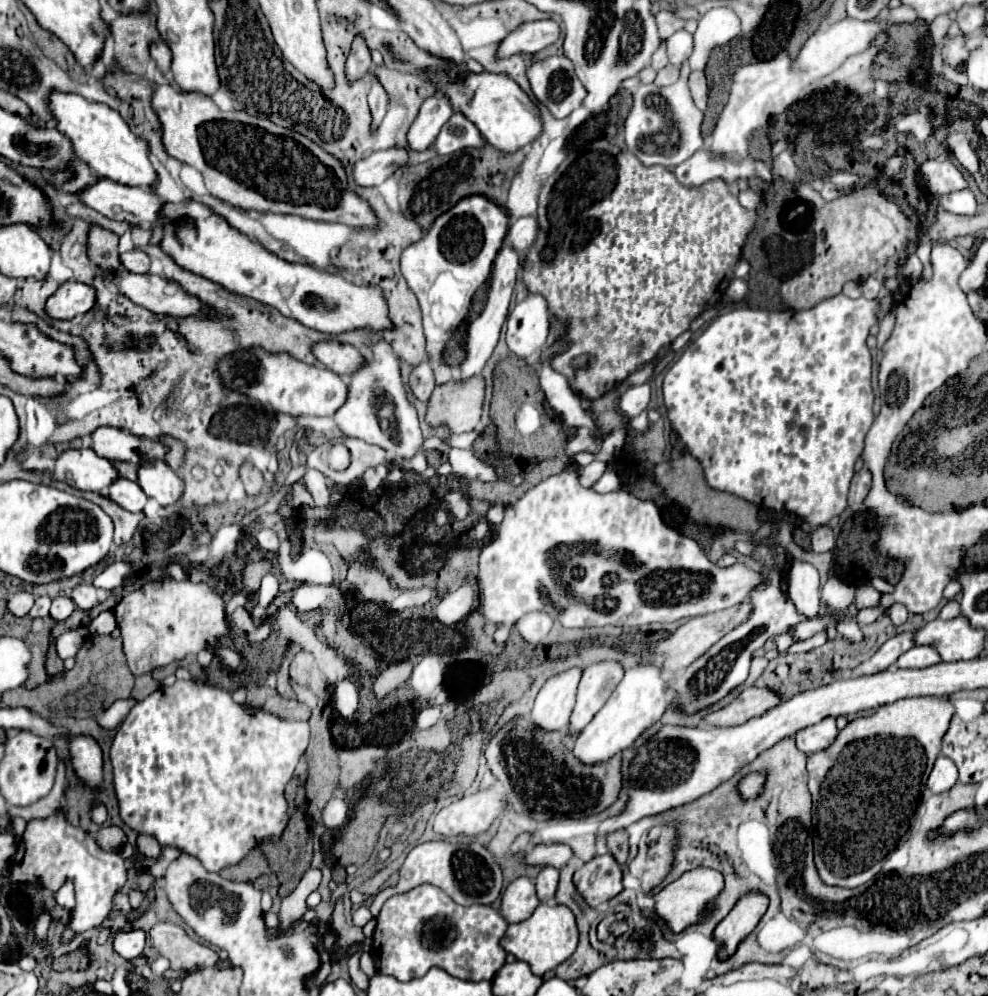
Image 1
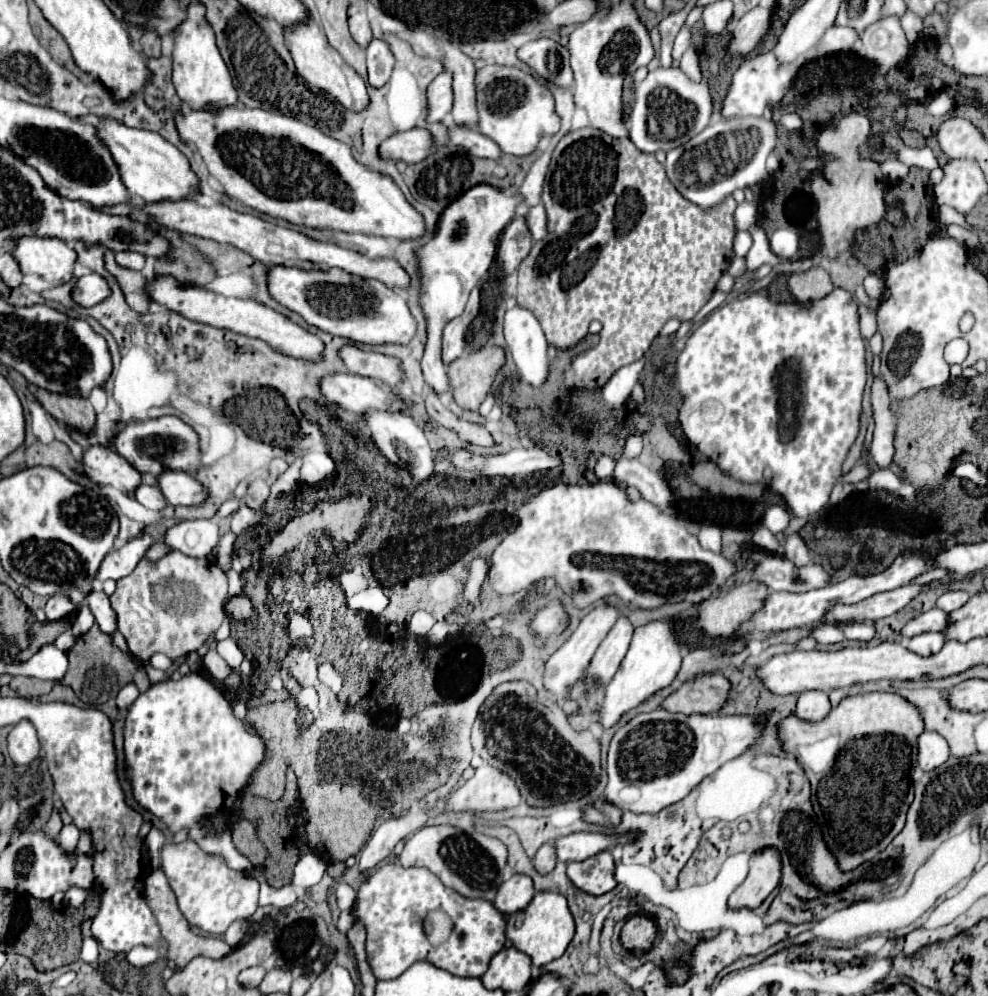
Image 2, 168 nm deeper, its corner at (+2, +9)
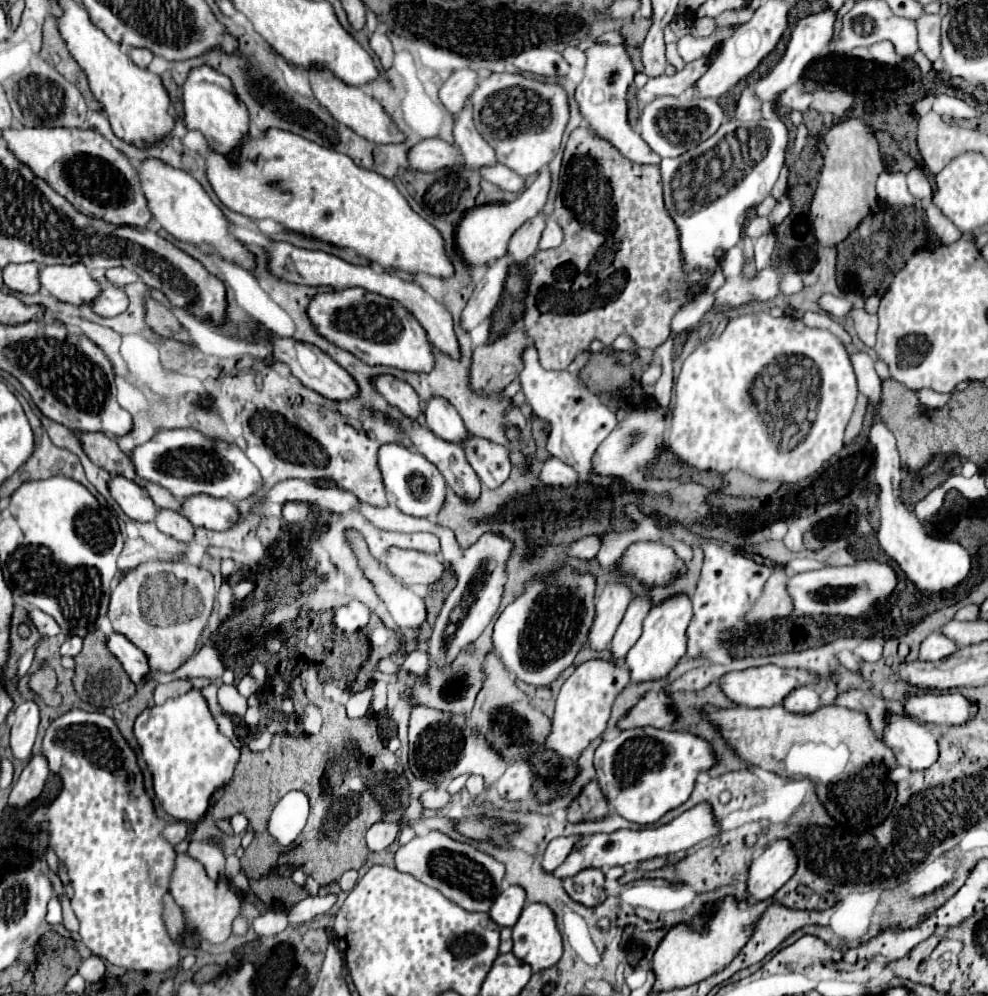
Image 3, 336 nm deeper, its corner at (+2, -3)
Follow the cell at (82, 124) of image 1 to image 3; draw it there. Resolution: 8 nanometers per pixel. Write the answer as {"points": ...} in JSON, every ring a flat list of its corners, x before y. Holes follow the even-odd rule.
{"points":[[149,157,143,159,139,165,139,181,141,181,141,191,147,199,149,211,153,219,169,231,175,239,185,241,185,243,209,243,217,253,221,253,227,259,233,259,245,269,255,267,255,257,229,233,227,225,229,221,223,217,221,209,213,203,213,199,205,193,205,189,199,185,191,173,185,173,183,169,173,169,171,165,165,165,163,161]]}

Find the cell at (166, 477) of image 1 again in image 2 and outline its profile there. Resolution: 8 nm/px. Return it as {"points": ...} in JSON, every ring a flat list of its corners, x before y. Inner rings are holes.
{"points":[[165,471,159,477,159,487,169,505,201,505,207,499,205,487,189,473]]}

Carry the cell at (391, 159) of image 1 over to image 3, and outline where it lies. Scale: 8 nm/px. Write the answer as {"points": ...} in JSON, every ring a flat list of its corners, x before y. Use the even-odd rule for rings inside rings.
{"points":[[423,139,409,149,407,161,411,169,431,173,449,165,455,165,457,157,453,155,453,145,449,145,447,141]]}

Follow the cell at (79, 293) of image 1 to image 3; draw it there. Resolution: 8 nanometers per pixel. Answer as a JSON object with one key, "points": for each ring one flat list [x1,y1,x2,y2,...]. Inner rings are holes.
{"points":[[109,285,109,287,103,287,101,291,101,297,97,297,97,301,93,301,93,311,101,317,115,317,119,313,123,313,129,305,129,299,127,295,115,287,115,285]]}

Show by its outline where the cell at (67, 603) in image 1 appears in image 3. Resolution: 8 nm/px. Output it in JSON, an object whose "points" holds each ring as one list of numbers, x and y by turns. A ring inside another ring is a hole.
{"points":[[39,609,31,611,31,621,35,623,35,627,39,629,39,633,43,637,53,637,53,635,57,635,61,631,61,627,57,625,57,621,53,621,53,617,49,617,47,613,43,613]]}

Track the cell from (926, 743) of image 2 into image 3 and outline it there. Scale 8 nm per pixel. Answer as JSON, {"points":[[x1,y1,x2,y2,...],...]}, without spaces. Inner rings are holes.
{"points":[[891,717,883,739,885,745,895,753,899,765,911,771,929,769,939,757,937,737,921,723,905,717]]}

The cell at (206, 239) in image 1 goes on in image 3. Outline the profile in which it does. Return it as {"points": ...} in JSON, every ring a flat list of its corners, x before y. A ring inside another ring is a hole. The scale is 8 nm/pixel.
{"points":[[353,287,317,293,309,303,309,319,321,337,353,353,367,365,397,367,403,371,431,371,433,353,425,329,397,301]]}

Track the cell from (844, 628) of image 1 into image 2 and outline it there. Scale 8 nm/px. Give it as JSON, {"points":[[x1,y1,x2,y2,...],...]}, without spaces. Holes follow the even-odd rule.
{"points":[[849,623,849,625,843,625,843,633,847,639,867,643,875,637,875,627,873,623]]}

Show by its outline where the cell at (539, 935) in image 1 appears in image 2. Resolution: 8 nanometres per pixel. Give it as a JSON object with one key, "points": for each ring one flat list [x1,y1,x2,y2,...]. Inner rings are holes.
{"points":[[543,891,533,897,529,907,521,913,513,913,507,921,507,937,513,941,513,947,527,953,533,959,533,967,543,967,549,961,561,957,575,935,573,915,567,907,565,897,561,893]]}

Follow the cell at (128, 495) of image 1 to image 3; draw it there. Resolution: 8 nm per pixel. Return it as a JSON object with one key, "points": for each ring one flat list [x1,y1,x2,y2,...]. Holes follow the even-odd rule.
{"points":[[159,509,157,517,155,517,155,525,159,531,189,543,193,539,193,525,177,511,169,511,169,509]]}

